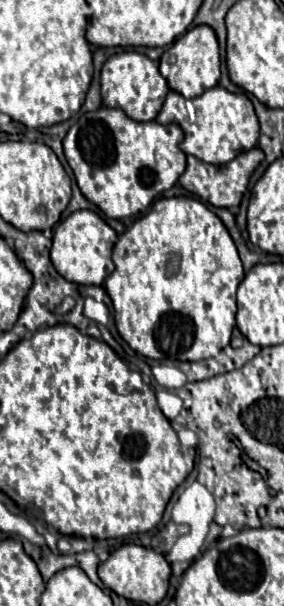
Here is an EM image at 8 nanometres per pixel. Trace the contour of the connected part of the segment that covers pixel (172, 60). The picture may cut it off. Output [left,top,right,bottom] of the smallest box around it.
[158,25,220,99]

